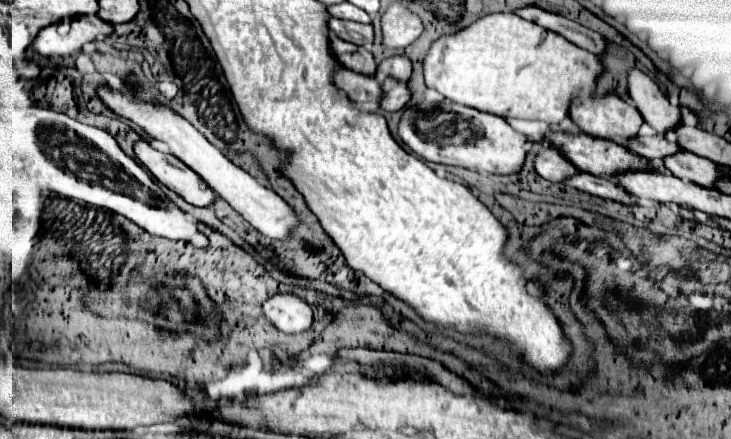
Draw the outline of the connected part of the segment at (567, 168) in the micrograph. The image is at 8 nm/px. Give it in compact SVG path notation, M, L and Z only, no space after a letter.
M543 148L543 152L537 152L533 158L533 168L535 172L551 182L561 182L563 178L575 174L575 166L571 166L557 150Z

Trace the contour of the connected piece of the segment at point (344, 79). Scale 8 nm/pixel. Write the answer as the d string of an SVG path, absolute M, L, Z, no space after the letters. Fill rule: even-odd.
M341 64L335 70L335 86L353 102L379 102L381 96L379 82L375 76L353 72Z

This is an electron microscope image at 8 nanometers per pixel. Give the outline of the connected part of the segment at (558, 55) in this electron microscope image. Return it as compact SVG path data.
M493 12L477 18L461 30L439 36L423 58L425 84L451 102L501 116L504 120L517 118L542 121L547 128L553 129L569 114L569 104L577 90L595 88L599 72L601 64L595 54L511 12Z

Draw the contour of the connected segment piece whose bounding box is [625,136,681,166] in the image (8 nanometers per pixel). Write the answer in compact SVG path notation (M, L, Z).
M633 136L627 140L625 148L633 154L639 154L647 160L651 160L653 164L661 164L661 158L667 156L667 154L675 154L679 152L681 148L665 138L659 138L659 136Z

